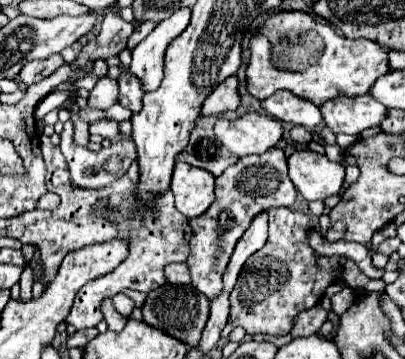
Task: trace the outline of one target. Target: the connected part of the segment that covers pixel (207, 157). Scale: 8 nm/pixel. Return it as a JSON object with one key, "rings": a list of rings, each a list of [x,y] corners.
{"rings":[[[199,116],[197,124],[191,132],[191,142],[187,148],[177,156],[179,162],[187,162],[191,166],[209,170],[213,176],[219,176],[225,168],[235,164],[239,158],[227,152],[219,138],[213,132],[213,126],[219,116]]]}

